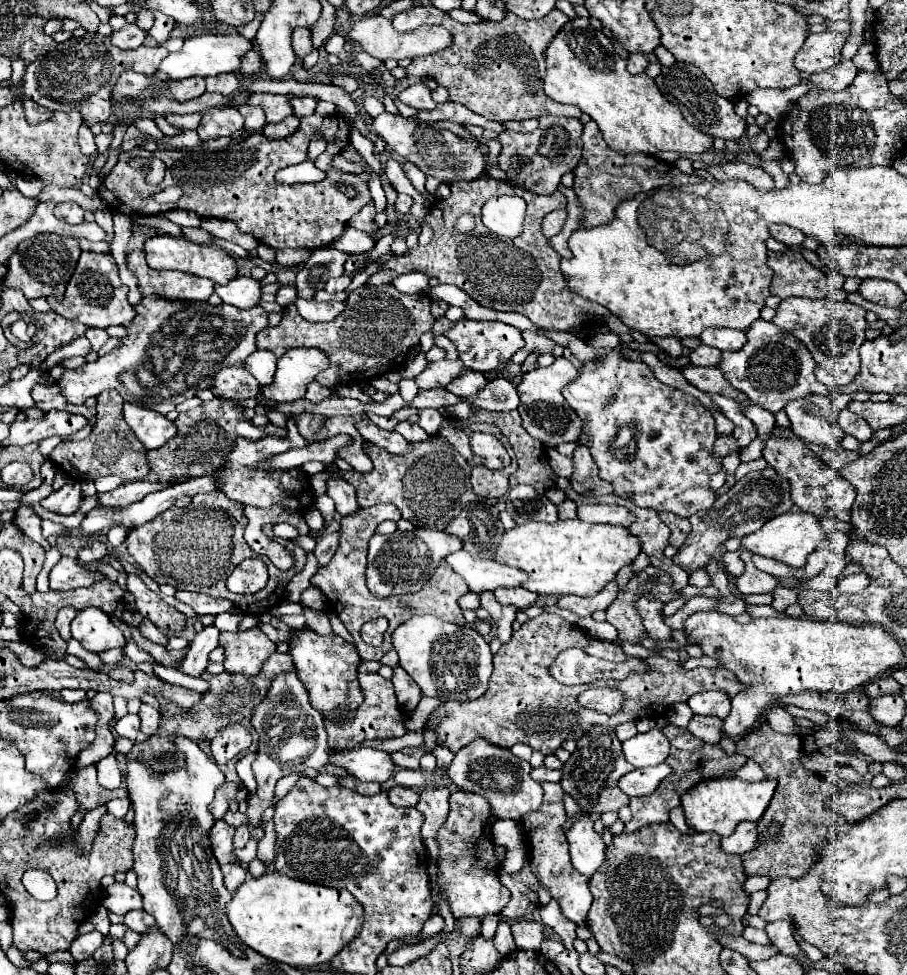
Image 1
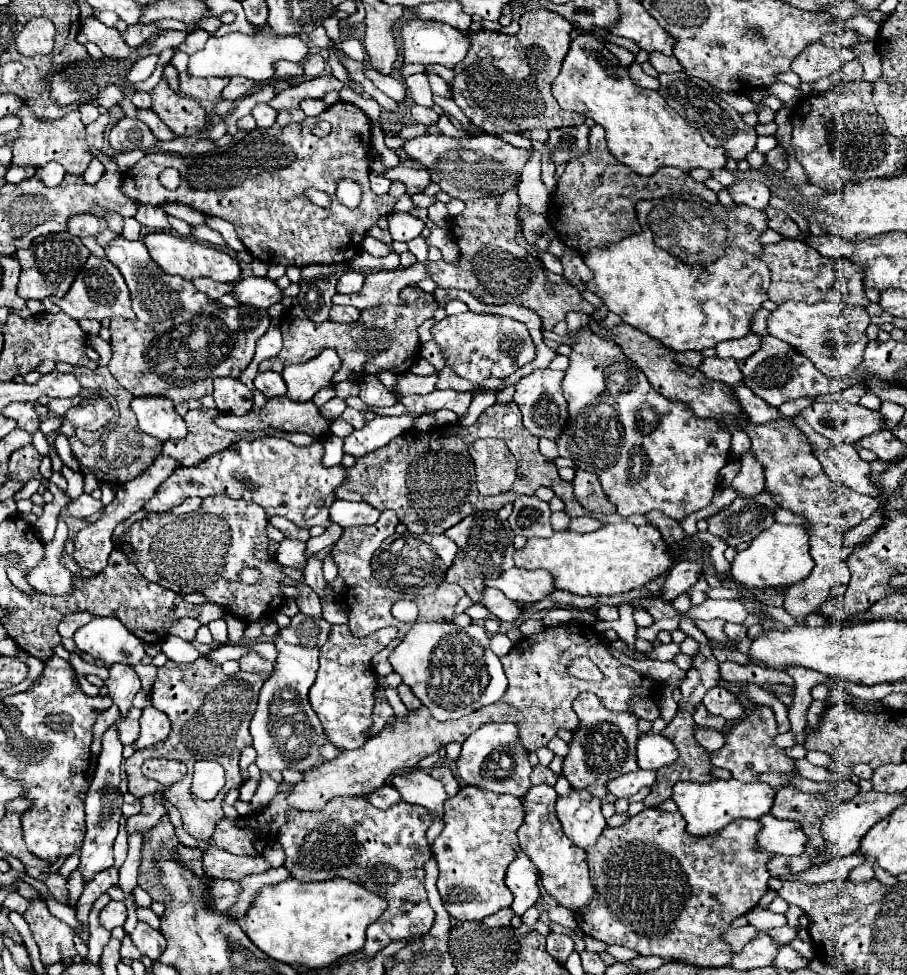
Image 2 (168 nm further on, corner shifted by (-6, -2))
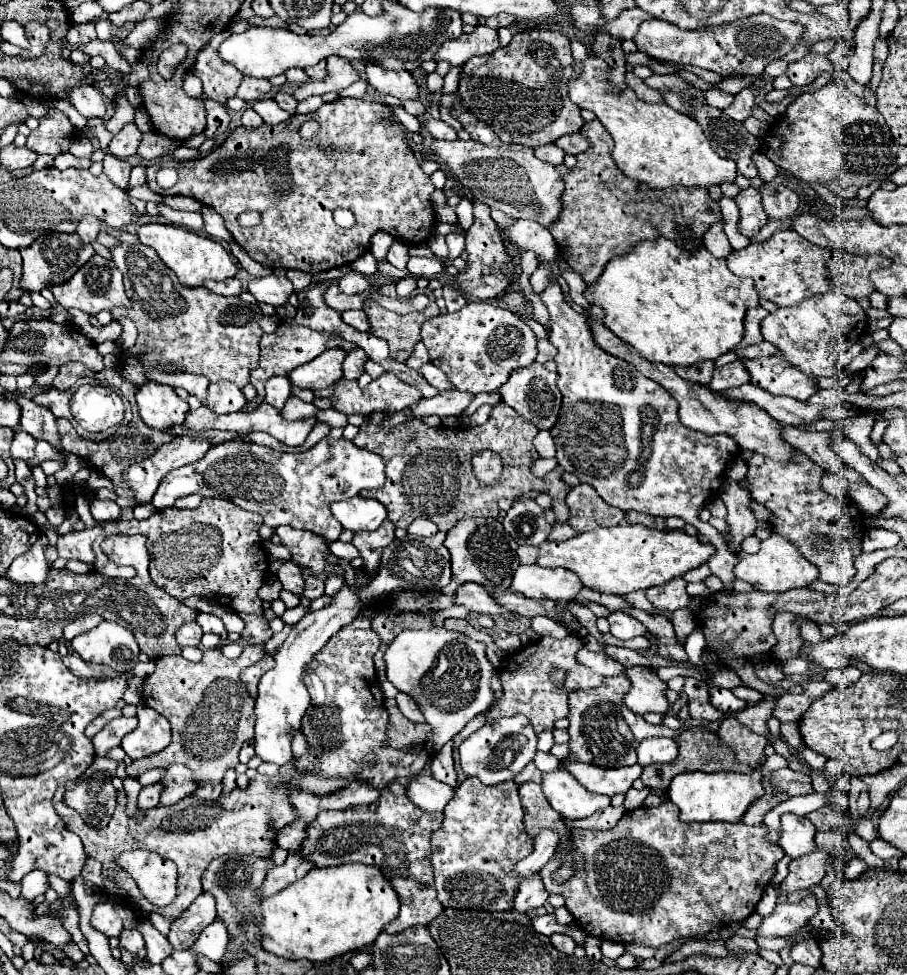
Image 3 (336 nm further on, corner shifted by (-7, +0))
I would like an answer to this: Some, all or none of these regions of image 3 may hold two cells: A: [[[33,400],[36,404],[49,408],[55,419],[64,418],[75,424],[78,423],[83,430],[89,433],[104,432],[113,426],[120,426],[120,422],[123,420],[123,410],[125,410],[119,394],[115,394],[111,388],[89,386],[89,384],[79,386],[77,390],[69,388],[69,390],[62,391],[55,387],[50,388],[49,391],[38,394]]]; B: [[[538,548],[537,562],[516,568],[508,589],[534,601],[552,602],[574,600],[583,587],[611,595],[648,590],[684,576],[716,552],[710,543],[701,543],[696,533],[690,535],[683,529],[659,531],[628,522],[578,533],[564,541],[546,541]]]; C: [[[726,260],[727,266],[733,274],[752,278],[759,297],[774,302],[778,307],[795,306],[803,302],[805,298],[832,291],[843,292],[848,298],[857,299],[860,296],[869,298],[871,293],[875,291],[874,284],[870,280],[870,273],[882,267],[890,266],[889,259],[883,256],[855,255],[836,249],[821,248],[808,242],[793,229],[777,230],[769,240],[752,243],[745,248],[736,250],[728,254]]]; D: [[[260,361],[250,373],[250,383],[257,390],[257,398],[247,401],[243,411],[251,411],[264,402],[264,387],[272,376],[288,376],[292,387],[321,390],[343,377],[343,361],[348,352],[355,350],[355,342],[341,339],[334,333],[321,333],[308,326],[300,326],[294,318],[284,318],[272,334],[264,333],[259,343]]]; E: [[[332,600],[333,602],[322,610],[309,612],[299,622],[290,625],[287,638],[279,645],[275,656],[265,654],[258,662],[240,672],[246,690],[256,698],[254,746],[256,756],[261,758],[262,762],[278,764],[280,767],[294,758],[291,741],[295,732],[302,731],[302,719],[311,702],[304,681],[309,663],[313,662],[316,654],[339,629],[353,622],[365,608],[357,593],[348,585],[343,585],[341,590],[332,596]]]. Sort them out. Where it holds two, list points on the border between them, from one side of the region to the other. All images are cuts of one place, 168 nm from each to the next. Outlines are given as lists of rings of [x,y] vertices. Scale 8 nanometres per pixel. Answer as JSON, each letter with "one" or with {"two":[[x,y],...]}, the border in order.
{"A":{"two":[[75,390],[70,396],[69,401],[69,411],[74,421]]},"B":{"two":[[535,563],[546,567],[559,566],[570,569],[583,586]]},"C":"one","D":{"two":[[346,353],[338,346],[331,346],[308,362],[297,365],[288,375]]},"E":{"two":[[273,657],[273,664],[258,681],[256,697]]}}

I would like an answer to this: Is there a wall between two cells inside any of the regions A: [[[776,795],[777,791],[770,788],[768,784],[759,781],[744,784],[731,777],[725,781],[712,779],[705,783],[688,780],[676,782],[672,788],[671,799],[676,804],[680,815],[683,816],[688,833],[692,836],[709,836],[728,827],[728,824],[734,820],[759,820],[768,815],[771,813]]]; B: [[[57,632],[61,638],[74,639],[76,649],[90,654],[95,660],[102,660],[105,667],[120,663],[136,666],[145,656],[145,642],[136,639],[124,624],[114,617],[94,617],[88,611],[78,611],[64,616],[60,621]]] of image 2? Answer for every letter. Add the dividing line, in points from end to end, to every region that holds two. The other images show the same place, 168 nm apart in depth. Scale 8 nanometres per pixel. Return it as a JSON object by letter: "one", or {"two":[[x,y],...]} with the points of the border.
{"A":"one","B":{"two":[[95,617],[82,625],[72,635],[73,637]]}}

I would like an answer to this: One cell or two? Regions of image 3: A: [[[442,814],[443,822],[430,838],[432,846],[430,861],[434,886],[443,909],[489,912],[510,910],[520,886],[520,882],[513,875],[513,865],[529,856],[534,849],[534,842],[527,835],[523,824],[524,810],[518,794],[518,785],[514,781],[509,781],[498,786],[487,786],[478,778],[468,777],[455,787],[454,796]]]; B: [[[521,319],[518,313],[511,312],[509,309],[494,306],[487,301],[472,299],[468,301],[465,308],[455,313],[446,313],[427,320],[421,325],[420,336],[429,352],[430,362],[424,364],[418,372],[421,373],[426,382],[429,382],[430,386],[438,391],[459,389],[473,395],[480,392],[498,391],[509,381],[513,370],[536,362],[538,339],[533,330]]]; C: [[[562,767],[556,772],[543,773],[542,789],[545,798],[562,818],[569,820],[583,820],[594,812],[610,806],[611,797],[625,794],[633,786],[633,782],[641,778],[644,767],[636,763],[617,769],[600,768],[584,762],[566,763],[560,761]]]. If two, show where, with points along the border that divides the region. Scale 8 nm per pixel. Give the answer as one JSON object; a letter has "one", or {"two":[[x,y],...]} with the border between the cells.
{"A":"one","B":{"two":[[430,362],[432,361],[440,368],[454,388]]},"C":{"two":[[562,767],[564,766],[587,789],[610,797]]}}

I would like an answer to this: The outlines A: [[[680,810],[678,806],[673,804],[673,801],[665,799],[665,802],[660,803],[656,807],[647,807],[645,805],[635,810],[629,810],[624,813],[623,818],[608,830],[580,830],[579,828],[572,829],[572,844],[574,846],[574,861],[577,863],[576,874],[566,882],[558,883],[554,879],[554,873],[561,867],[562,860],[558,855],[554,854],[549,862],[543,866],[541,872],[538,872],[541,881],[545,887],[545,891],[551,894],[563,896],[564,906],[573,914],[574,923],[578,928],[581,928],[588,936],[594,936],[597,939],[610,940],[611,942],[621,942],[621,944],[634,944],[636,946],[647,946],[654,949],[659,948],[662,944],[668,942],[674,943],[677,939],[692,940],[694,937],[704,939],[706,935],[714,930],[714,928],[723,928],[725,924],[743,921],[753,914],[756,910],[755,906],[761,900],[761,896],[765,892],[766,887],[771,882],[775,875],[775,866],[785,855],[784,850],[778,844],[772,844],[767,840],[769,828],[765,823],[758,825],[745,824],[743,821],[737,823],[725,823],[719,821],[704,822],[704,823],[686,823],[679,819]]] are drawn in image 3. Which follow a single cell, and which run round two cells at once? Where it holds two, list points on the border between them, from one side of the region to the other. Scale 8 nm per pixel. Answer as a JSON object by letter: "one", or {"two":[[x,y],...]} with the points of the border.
{"A":"one"}

